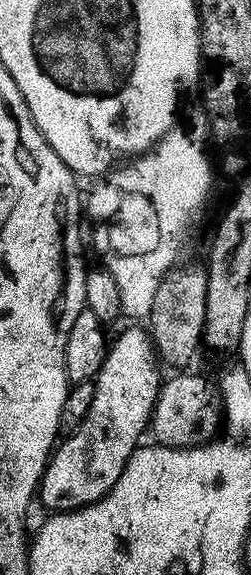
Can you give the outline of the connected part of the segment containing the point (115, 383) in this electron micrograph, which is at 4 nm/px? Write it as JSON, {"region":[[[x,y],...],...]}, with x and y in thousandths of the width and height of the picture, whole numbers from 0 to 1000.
{"region":[[[582,572],[506,574],[474,590],[438,597],[422,619],[394,642],[378,666],[378,687],[363,697],[355,717],[331,732],[279,750],[267,763],[223,774],[199,803],[171,817],[171,837],[151,843],[147,866],[191,880],[203,890],[263,890],[271,887],[327,887],[335,880],[371,880],[466,842],[498,807],[522,788],[558,774],[554,760],[578,755],[602,732],[602,718],[633,687],[641,656],[637,638],[625,635],[618,602],[602,595],[602,583]]]}

